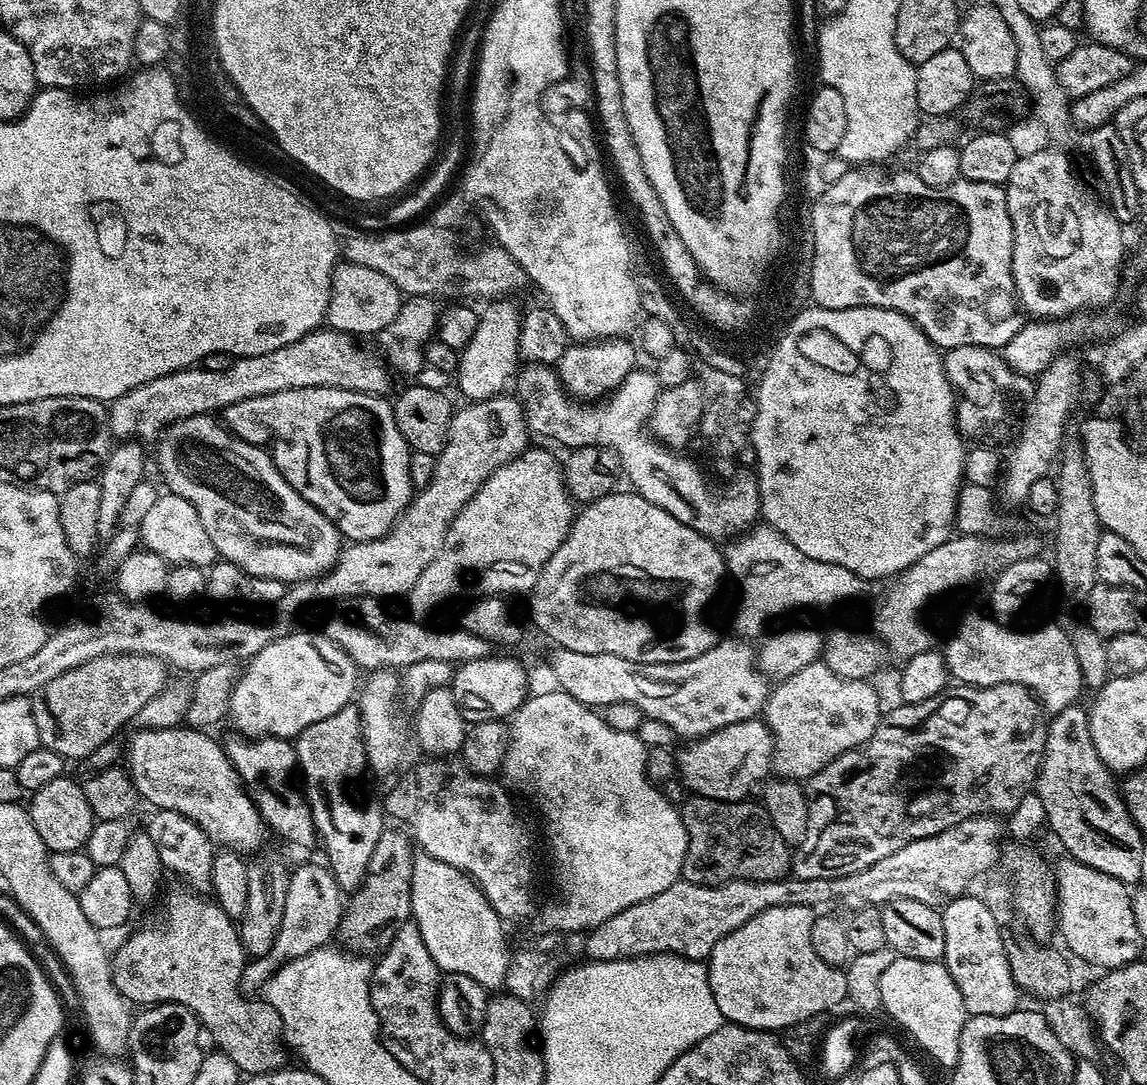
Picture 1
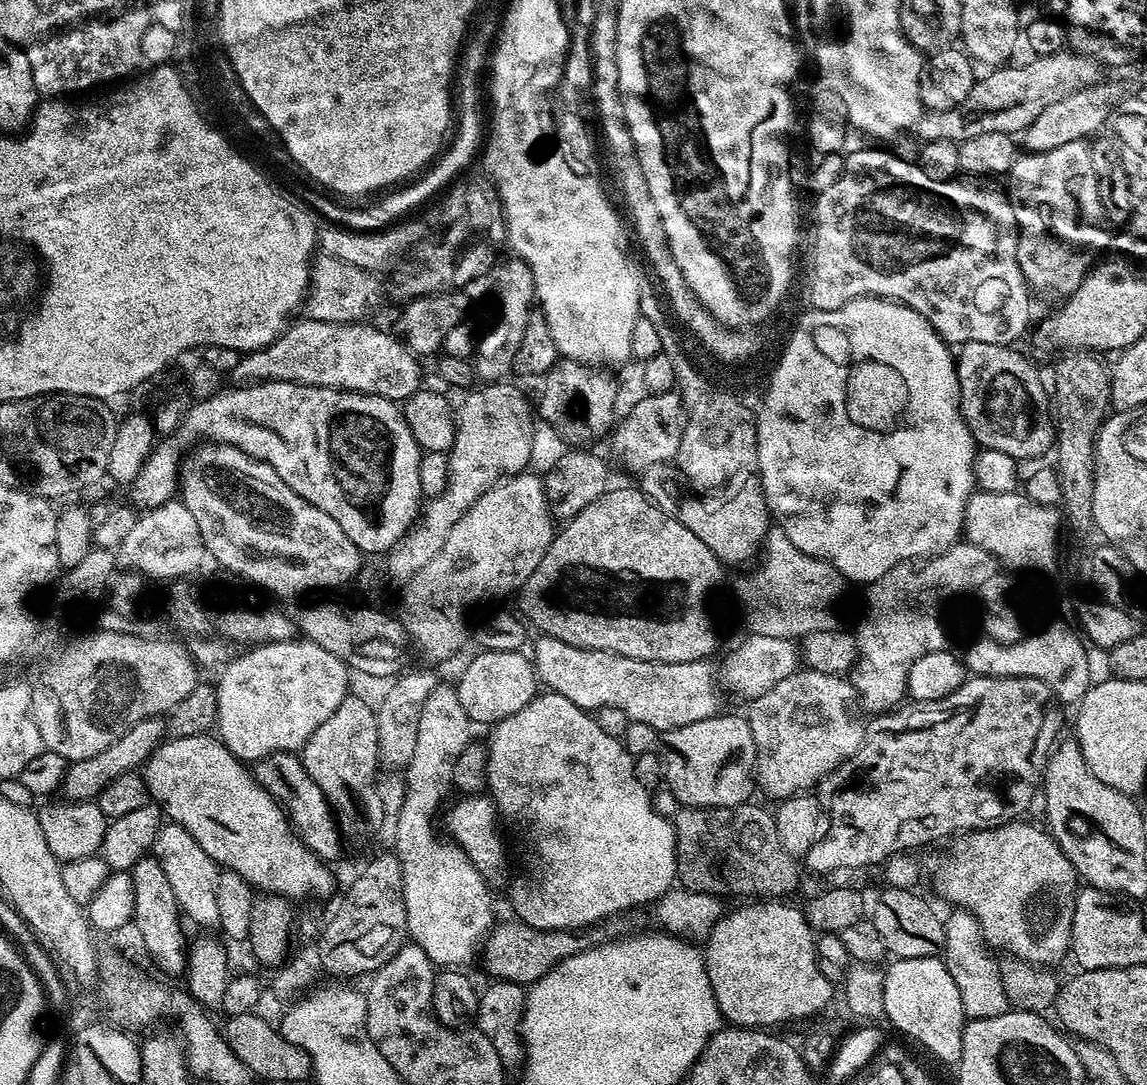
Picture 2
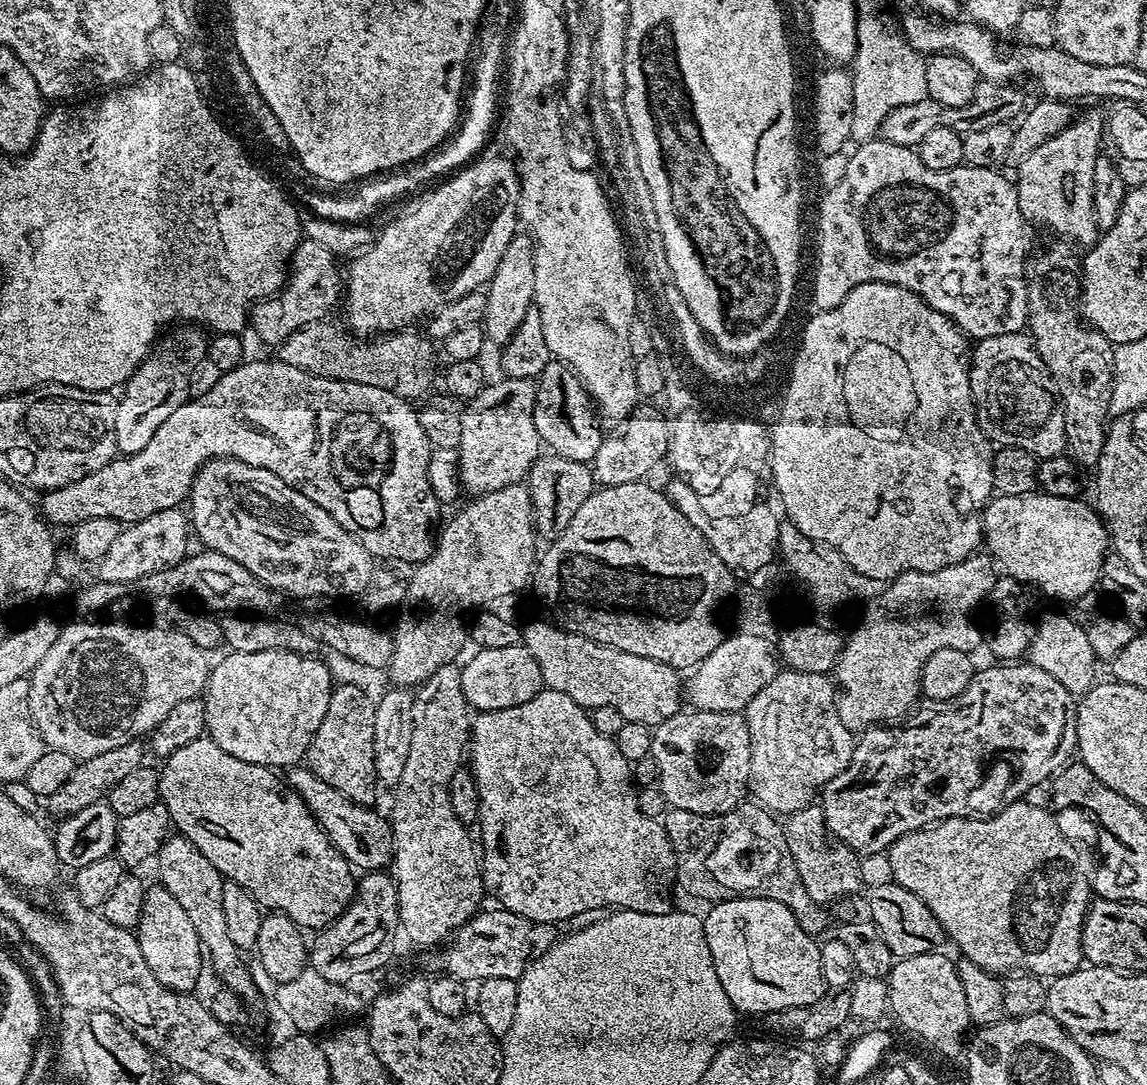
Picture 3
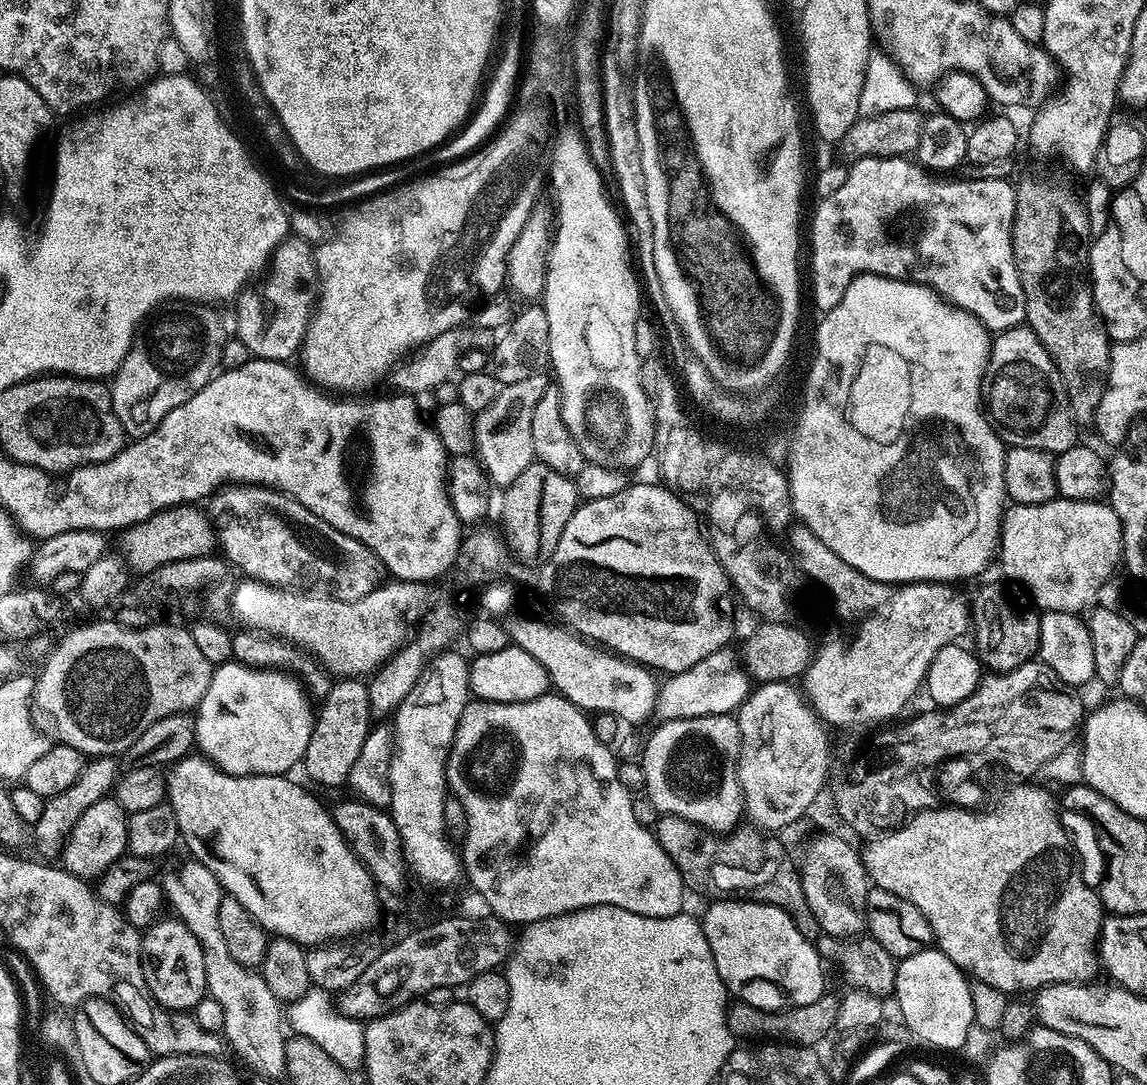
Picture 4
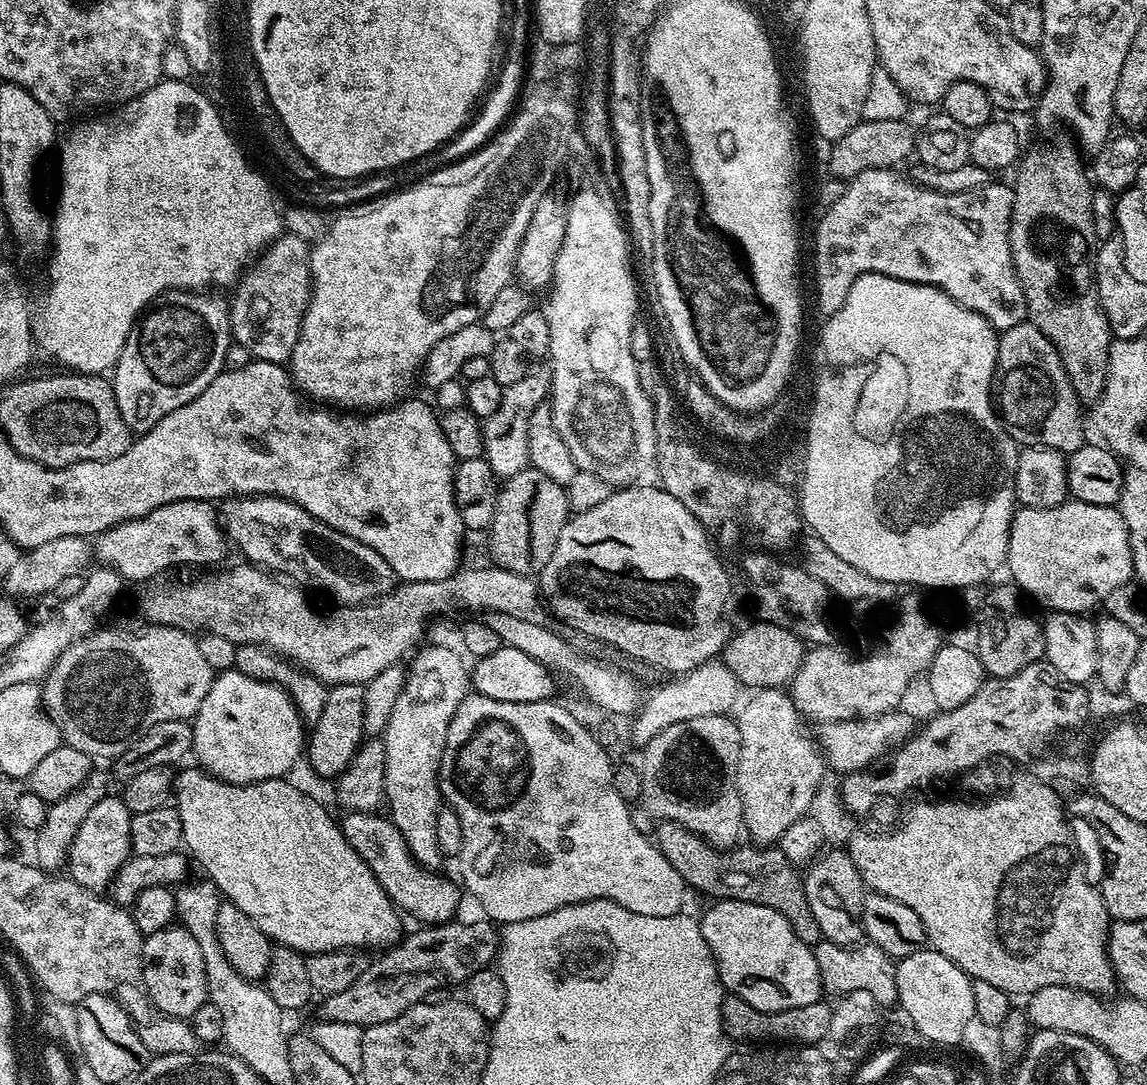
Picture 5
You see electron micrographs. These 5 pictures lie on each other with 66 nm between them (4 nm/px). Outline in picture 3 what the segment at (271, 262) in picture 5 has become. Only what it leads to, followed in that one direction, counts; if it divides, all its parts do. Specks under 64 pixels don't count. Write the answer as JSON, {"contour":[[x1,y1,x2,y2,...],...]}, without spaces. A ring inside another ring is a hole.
{"contour":[[301,239,300,245,292,251,292,258,286,265,286,279,284,287,274,296,266,300,257,300,250,309,250,328,256,331,256,336,264,344,279,346,286,338,290,338,298,329,308,324,319,324,327,321,328,316,336,308,336,303,342,300,342,268,338,265,337,257,319,242]]}

